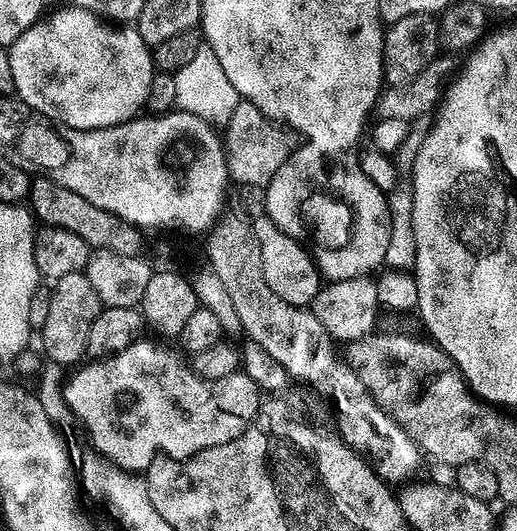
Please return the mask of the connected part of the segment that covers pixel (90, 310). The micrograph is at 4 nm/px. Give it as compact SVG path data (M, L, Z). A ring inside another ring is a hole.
M84 272L64 275L63 278L54 280L47 307L47 323L43 323L39 330L40 348L44 356L48 360L50 357L57 365L76 366L86 356L87 335L91 332L91 323L95 323L95 315L99 315L102 308L99 295L95 293Z

